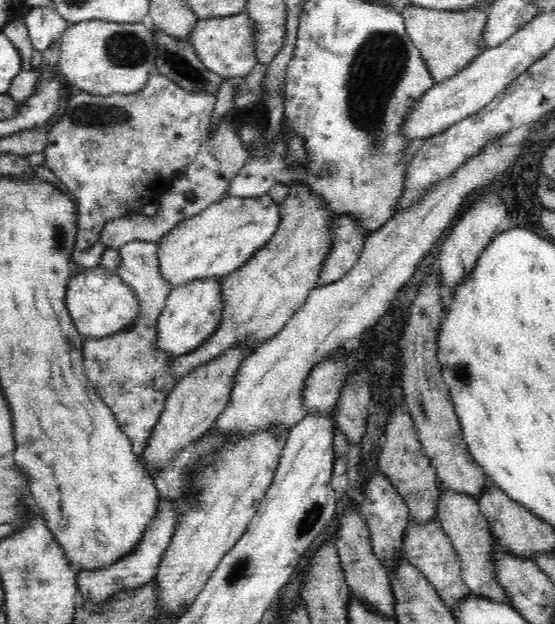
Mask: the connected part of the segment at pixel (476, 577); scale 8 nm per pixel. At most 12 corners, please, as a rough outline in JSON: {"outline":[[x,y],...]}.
{"outline":[[443,483],[436,519],[473,594],[510,605],[478,499]]}

